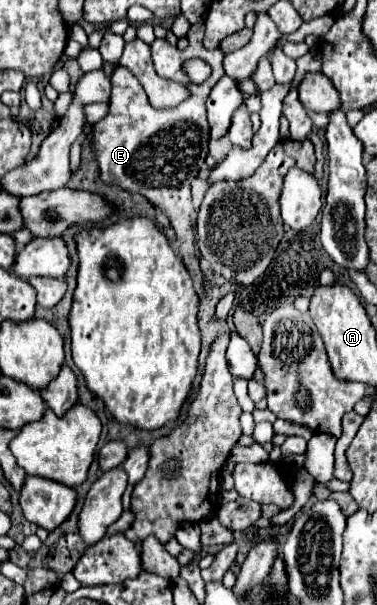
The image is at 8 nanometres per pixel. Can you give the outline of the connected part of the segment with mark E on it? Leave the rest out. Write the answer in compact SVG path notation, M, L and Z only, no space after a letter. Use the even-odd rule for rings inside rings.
M197 24L197 26L191 26L189 34L187 34L187 40L189 40L189 46L185 50L179 50L175 46L171 46L167 40L155 40L151 46L155 46L155 72L165 78L165 80L173 80L173 82L179 82L183 84L185 88L189 88L189 98L185 98L181 104L173 106L173 108L153 108L143 86L139 84L139 80L131 74L131 70L127 70L125 66L117 66L111 74L111 98L109 98L109 114L99 120L97 124L93 124L93 132L91 132L91 150L95 154L95 160L99 164L99 174L101 174L101 180L105 184L117 184L119 188L123 190L129 190L129 192L135 192L135 194L141 194L145 196L153 206L161 208L167 218L171 220L171 228L175 230L177 238L183 240L183 244L180 247L180 256L187 256L186 268L191 274L194 282L195 290L201 298L205 288L205 279L199 266L199 254L194 251L193 242L195 240L195 232L193 232L193 226L195 226L195 220L191 218L193 216L193 204L191 204L191 182L197 178L201 166L205 164L205 158L207 158L207 146L209 146L209 138L211 138L211 130L209 130L209 122L207 122L207 110L205 110L205 102L209 98L209 92L211 88L217 84L217 80L225 74L223 72L223 54L219 48L215 50L209 50L203 46L203 34L205 34L205 24ZM185 58L203 58L209 66L211 66L211 76L201 84L201 86L195 86L189 82L189 78L181 72L181 64Z

